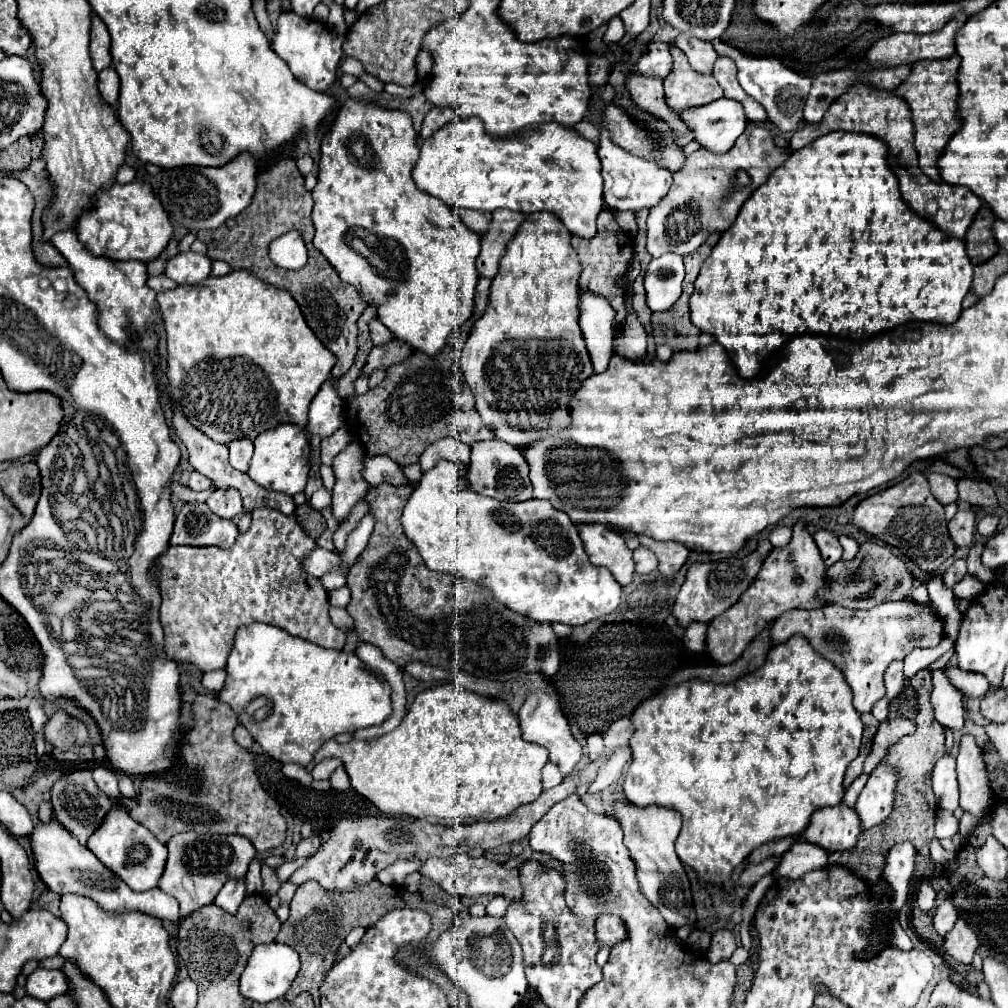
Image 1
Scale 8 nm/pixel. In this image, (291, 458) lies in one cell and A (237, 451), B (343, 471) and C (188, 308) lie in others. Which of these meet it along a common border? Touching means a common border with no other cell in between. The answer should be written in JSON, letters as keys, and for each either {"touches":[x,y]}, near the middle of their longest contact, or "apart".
{"A":{"touches":[251,457]},"B":"apart","C":{"touches":[279,425]}}

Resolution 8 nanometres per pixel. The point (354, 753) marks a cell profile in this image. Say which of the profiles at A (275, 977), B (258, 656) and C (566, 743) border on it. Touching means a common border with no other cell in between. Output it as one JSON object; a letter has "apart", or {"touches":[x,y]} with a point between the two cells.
{"A":"apart","B":{"touches":[319,748]},"C":{"touches":[531,742]}}

